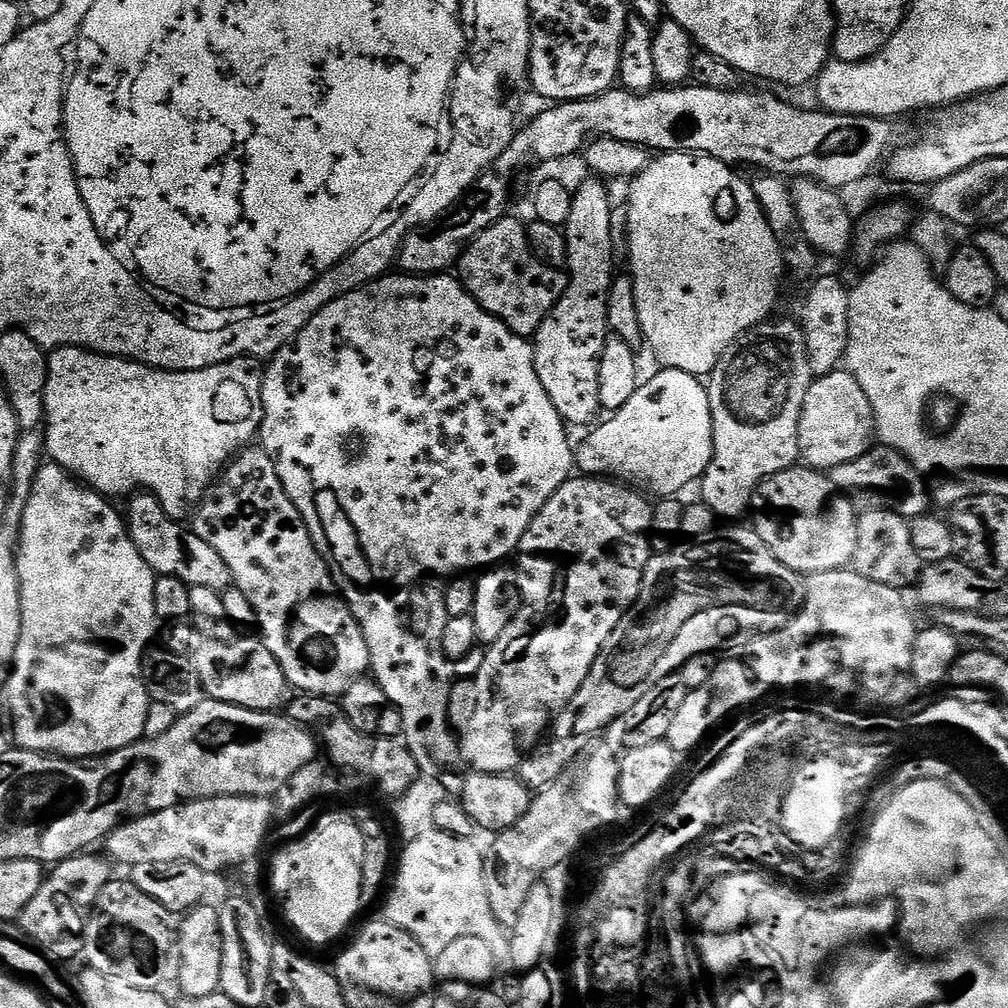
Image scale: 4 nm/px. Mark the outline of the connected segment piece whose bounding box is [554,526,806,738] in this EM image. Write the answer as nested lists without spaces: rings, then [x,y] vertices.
[[[740,526],[717,527],[713,532],[706,534],[702,538],[692,538],[687,542],[684,542],[688,544],[677,543],[675,546],[667,550],[657,551],[650,559],[648,559],[648,565],[646,566],[644,577],[642,578],[640,597],[636,599],[635,606],[622,618],[622,622],[618,622],[614,634],[610,634],[606,646],[598,654],[598,658],[594,662],[590,674],[586,674],[586,682],[582,682],[578,694],[574,694],[574,698],[571,702],[569,702],[568,705],[565,706],[565,708],[555,717],[555,735],[561,736],[562,738],[570,738],[571,736],[585,738],[584,736],[592,736],[595,732],[600,732],[603,728],[610,727],[615,720],[623,721],[625,717],[627,717],[629,710],[634,706],[634,702],[641,700],[649,690],[654,690],[654,686],[658,686],[658,682],[662,682],[662,678],[677,675],[680,667],[690,658],[694,658],[698,654],[719,653],[719,648],[728,648],[731,644],[738,643],[743,636],[748,636],[747,638],[755,638],[764,635],[766,632],[777,632],[777,630],[782,626],[786,626],[790,621],[792,621],[793,616],[804,607],[804,594],[806,591],[805,577],[799,572],[795,572],[786,566],[782,566],[782,562],[778,562],[778,558],[774,558],[774,554],[771,550],[758,543],[756,533],[751,527],[736,527]]]

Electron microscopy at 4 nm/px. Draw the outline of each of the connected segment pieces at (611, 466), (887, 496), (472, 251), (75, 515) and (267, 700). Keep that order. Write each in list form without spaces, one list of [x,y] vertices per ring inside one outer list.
[[[673,368],[659,369],[650,380],[645,379],[626,406],[578,444],[574,462],[583,475],[616,479],[654,498],[675,497],[690,481],[702,478],[713,457],[713,420],[705,383],[689,372]]]
[[[873,447],[871,452],[862,454],[862,458],[831,469],[830,479],[837,489],[848,494],[852,491],[873,492],[883,507],[905,518],[922,516],[929,511],[930,488],[924,485],[925,477],[902,453],[892,448]]]
[[[505,214],[501,220],[494,222],[473,238],[459,258],[458,279],[464,285],[464,289],[490,315],[497,316],[511,332],[532,338],[535,337],[542,321],[554,310],[556,303],[564,297],[564,291],[568,289],[569,277],[560,268],[552,268],[534,255],[528,241],[528,224],[512,215]]]
[[[51,462],[41,463],[30,498],[24,501],[24,518],[20,523],[20,542],[16,553],[22,602],[22,634],[10,665],[12,673],[8,676],[8,712],[12,715],[15,747],[25,752],[46,752],[65,758],[95,758],[107,752],[122,750],[144,736],[150,703],[148,688],[144,685],[144,657],[155,641],[152,639],[158,636],[158,617],[154,610],[154,582],[157,575],[146,558],[138,554],[138,546],[134,546],[130,538],[125,517],[121,513],[119,516],[108,504],[111,503],[99,492],[92,491],[64,468]]]
[[[208,638],[197,647],[194,663],[198,670],[198,678],[204,687],[207,699],[226,702],[234,706],[242,706],[259,712],[275,712],[283,709],[289,699],[290,685],[282,674],[282,666],[278,666],[278,658],[270,654],[263,640],[218,640]]]

